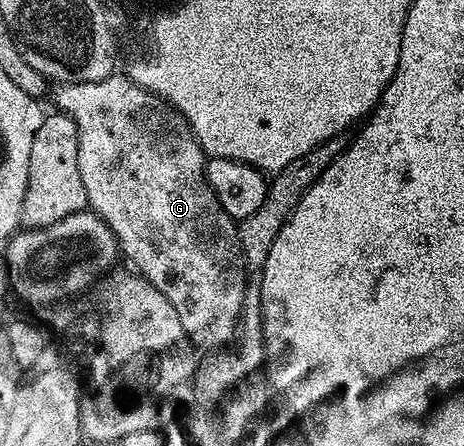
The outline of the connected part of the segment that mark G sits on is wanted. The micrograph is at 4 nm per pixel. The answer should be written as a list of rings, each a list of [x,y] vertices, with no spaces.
[[[116,72],[110,74],[105,80],[96,82],[64,82],[56,85],[55,102],[60,111],[70,114],[77,124],[77,168],[81,172],[81,184],[85,184],[87,193],[87,205],[92,214],[96,214],[111,229],[115,238],[119,241],[120,251],[132,262],[138,273],[147,281],[154,284],[157,292],[177,308],[177,316],[181,316],[181,328],[185,328],[187,338],[191,345],[200,351],[213,351],[226,347],[227,342],[235,338],[235,329],[239,326],[239,317],[243,314],[243,301],[247,298],[247,274],[245,263],[241,257],[241,251],[237,241],[237,222],[230,218],[221,208],[217,196],[212,192],[211,185],[207,182],[208,155],[203,155],[203,146],[198,137],[191,133],[186,118],[178,110],[172,110],[163,99],[151,94],[145,88],[141,88],[126,73]]]

